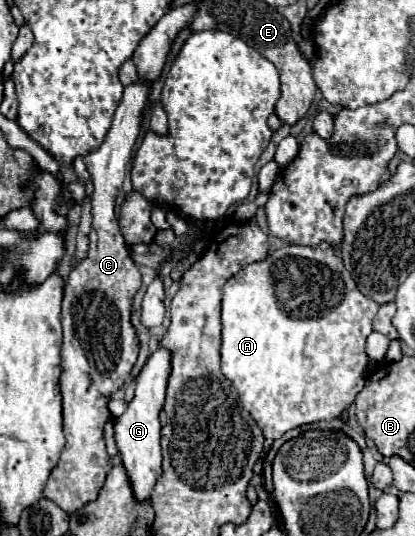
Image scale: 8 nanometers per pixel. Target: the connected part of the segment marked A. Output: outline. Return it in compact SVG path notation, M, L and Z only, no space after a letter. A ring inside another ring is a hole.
M319 243L317 247L285 245L267 259L243 267L225 283L221 303L221 371L235 385L243 407L263 429L265 439L275 441L295 427L337 419L351 407L357 393L365 387L369 363L365 341L373 331L371 321L377 309L379 305L357 289L337 249L329 243Z

